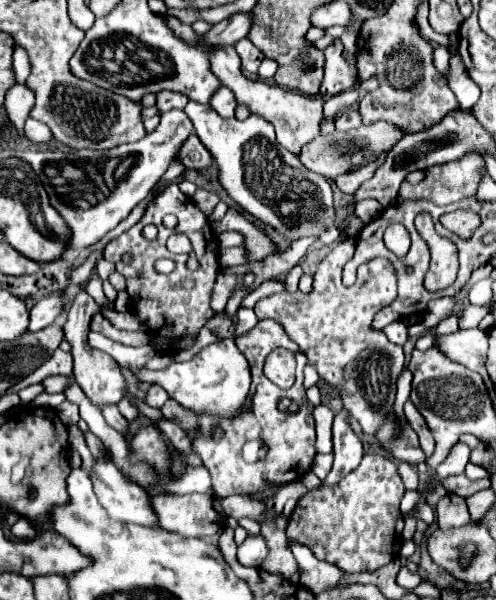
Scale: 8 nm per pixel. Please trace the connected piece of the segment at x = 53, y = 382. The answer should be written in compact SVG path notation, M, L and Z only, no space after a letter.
M56 375L56 377L48 377L48 379L44 379L42 385L46 387L48 393L64 393L66 387L68 387L68 379L70 379L70 377Z

